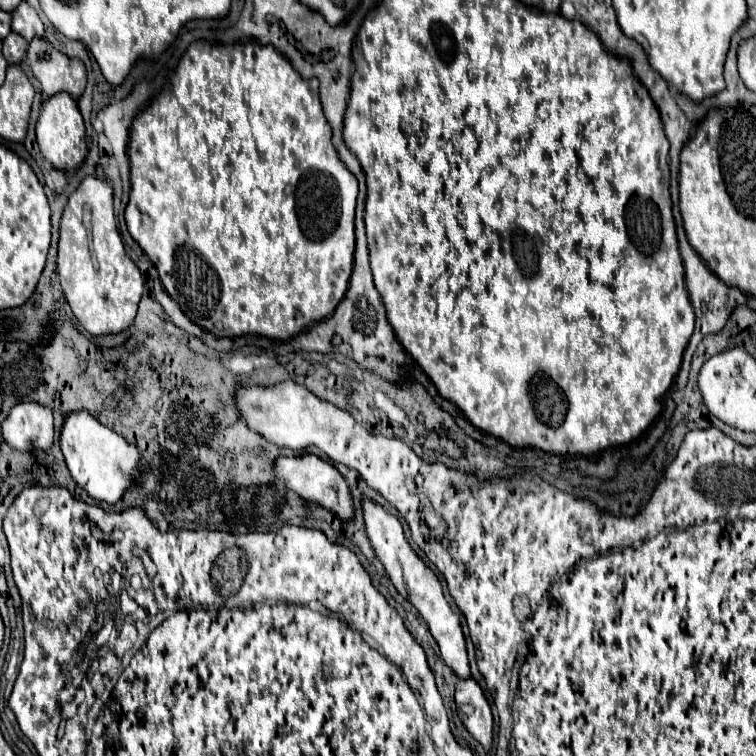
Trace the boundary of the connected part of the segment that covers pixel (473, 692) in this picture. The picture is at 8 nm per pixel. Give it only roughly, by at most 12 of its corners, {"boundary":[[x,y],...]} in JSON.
{"boundary":[[476,680],[456,688],[458,716],[484,750],[494,716]]}

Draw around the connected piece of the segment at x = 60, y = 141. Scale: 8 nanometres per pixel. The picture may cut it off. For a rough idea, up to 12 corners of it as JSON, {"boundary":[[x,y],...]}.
{"boundary":[[68,92],[50,96],[36,122],[42,156],[76,170],[86,126]]}

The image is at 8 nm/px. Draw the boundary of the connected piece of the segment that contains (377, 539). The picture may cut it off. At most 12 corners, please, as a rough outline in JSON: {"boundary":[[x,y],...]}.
{"boundary":[[362,498],[368,540],[396,590],[426,620],[442,658],[472,678],[466,640],[440,582],[402,524]]}

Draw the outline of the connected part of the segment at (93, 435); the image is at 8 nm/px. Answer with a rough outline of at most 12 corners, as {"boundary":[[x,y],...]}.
{"boundary":[[88,410],[64,416],[72,478],[114,504],[136,482],[138,448]]}

